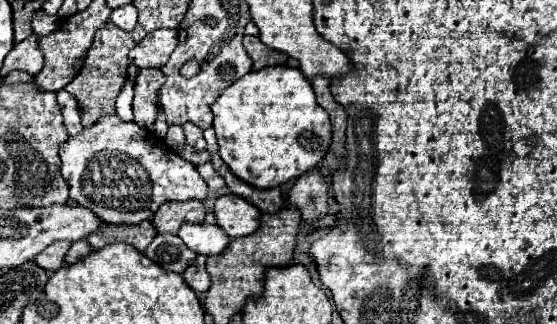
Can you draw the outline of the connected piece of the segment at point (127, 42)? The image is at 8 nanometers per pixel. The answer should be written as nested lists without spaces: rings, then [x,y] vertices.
[[[103,25],[103,29],[99,29],[99,33],[95,33],[93,45],[87,51],[85,63],[81,67],[81,73],[75,77],[75,81],[71,81],[67,85],[67,91],[83,105],[81,107],[81,121],[83,127],[93,125],[99,117],[103,115],[113,115],[115,113],[115,99],[127,79],[127,53],[135,47],[135,41],[131,37],[131,33],[115,27],[115,25]]]

